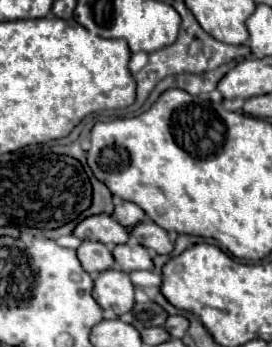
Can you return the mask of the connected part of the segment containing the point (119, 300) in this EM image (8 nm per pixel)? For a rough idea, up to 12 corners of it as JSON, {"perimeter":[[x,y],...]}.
{"perimeter":[[125,271],[95,277],[95,301],[113,315],[135,305],[135,287]]}

